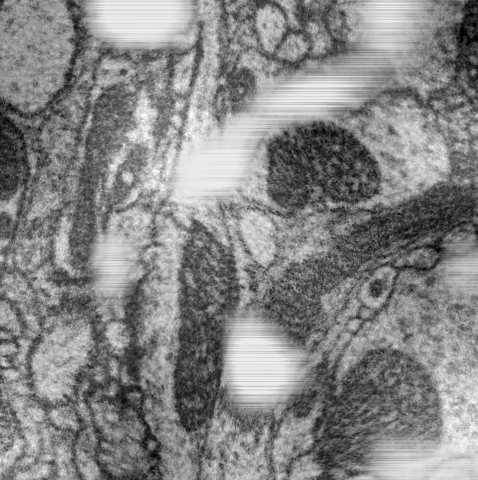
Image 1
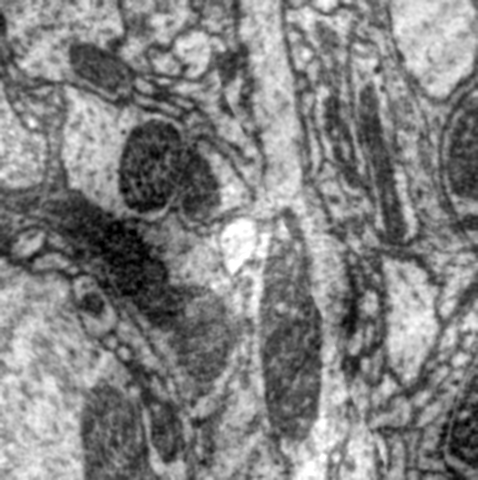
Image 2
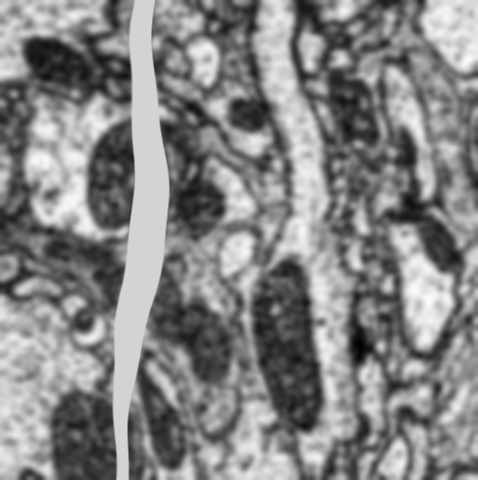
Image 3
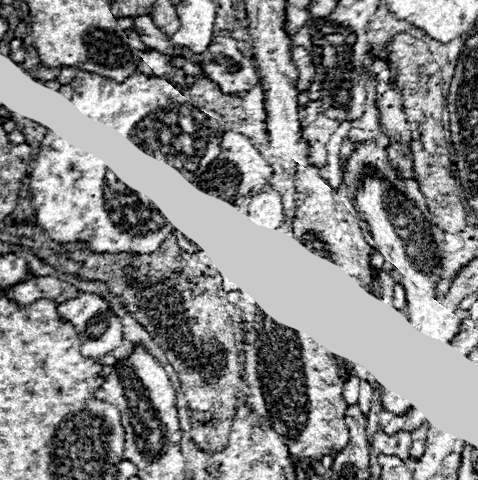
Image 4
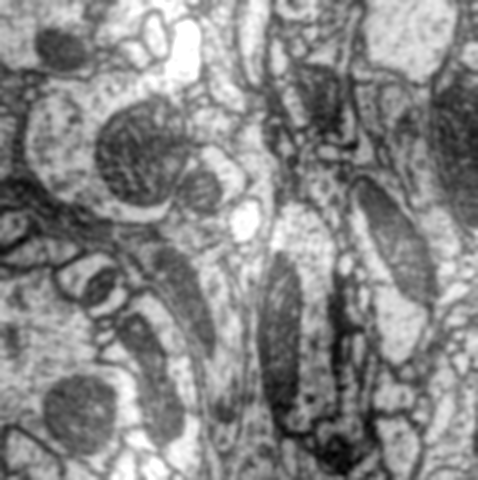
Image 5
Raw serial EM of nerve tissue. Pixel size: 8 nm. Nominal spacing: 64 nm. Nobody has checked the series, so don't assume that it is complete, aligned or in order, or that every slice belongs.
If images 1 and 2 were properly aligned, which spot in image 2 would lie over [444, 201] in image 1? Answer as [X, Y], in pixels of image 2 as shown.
[69, 204]

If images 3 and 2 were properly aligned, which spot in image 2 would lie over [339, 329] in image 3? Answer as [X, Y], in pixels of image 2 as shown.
[334, 292]

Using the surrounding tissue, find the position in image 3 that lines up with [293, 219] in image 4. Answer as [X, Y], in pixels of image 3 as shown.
[266, 263]

